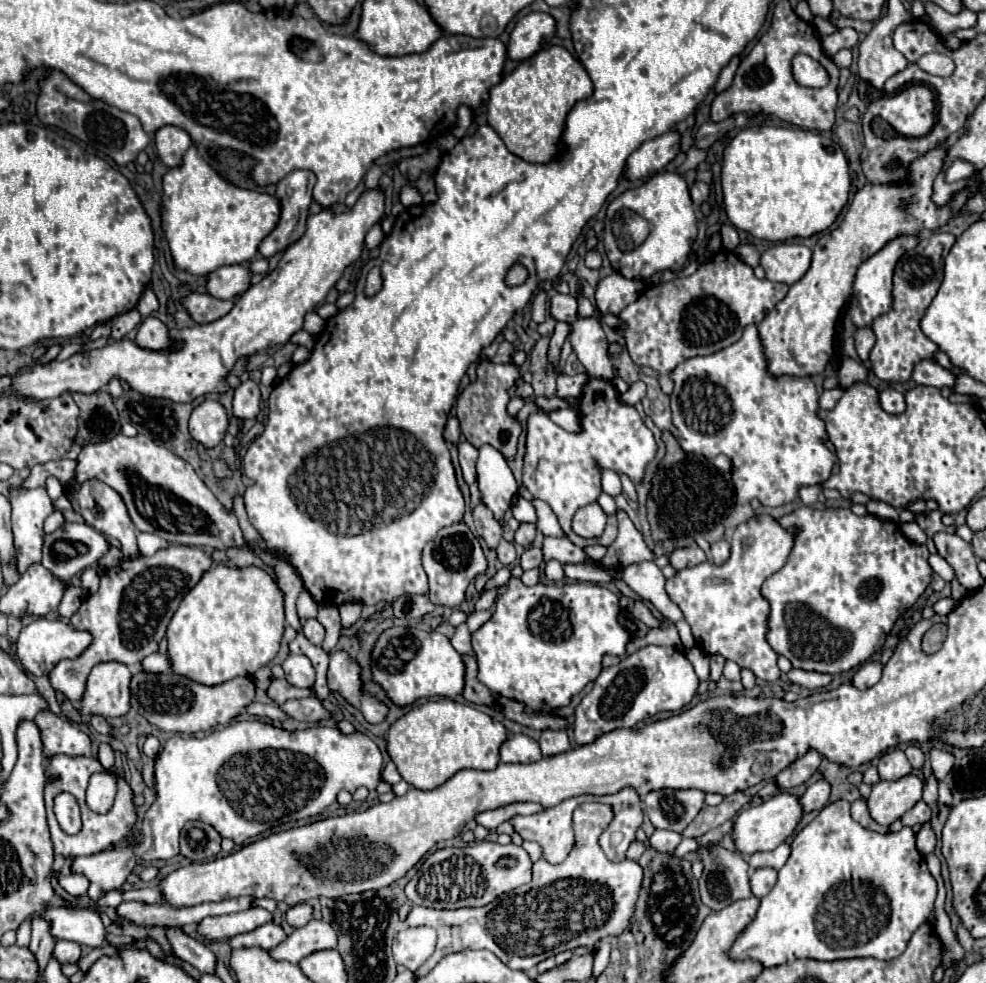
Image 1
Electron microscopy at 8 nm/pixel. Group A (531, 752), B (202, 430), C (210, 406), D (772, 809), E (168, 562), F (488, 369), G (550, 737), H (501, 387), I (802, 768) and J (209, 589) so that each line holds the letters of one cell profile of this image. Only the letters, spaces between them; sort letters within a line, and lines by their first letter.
A
B C
D
E
F H
G
I
J

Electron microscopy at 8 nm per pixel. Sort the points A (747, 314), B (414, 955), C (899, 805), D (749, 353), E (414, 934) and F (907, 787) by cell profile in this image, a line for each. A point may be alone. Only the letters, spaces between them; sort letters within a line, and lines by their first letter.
A
B E
C F
D

